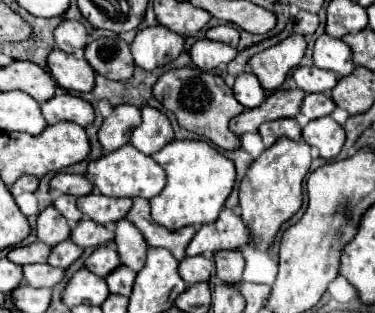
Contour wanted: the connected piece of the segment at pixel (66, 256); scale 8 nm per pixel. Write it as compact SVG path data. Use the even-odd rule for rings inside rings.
M66 239L66 241L62 241L62 243L58 243L58 245L52 247L52 253L48 257L48 265L66 269L70 263L74 263L82 255L82 251L84 251L82 247L74 245L72 241Z

